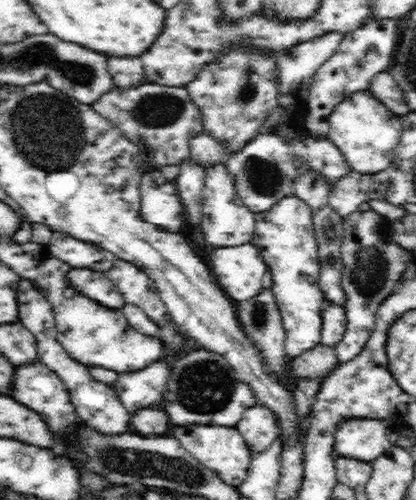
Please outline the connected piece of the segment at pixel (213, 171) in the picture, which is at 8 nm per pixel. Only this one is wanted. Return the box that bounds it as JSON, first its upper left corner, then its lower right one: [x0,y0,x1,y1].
[201,164,256,247]

